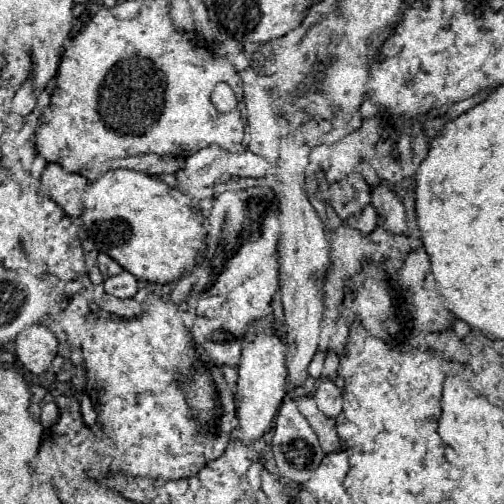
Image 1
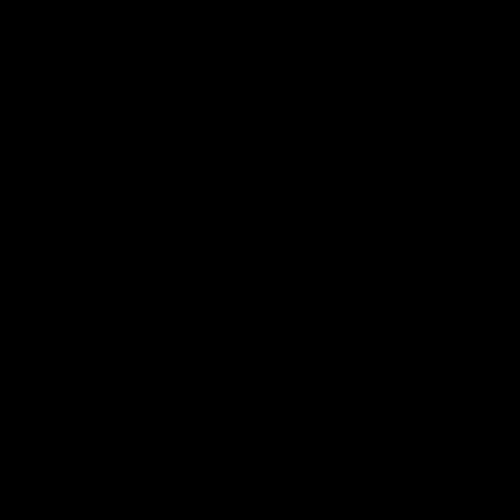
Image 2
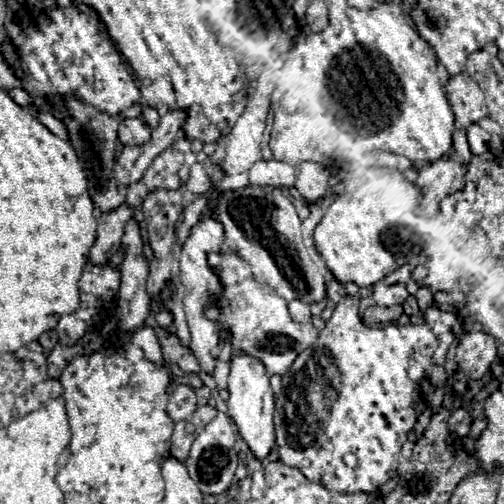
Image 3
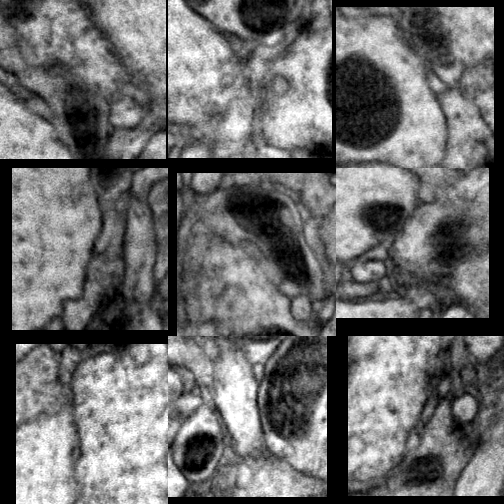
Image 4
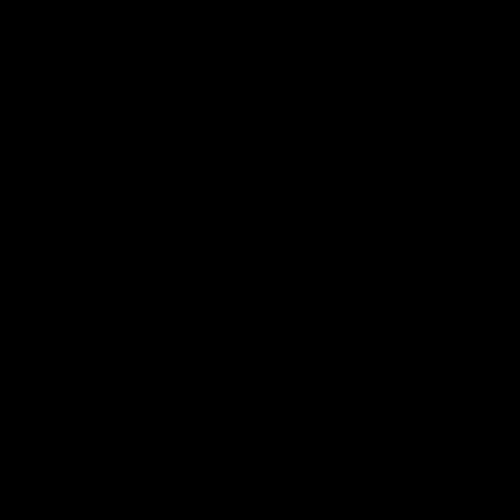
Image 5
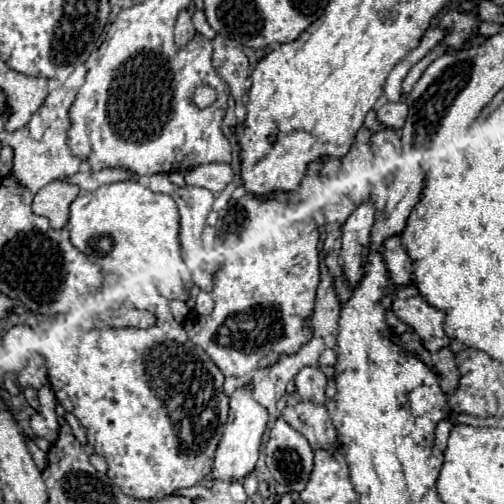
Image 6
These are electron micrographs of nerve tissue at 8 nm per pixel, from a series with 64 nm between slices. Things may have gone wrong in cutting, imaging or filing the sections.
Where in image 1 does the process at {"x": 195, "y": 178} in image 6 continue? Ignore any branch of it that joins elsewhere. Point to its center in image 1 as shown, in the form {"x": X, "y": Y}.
{"x": 248, "y": 165}

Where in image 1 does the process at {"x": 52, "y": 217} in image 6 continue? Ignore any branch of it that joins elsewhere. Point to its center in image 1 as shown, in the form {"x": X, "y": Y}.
{"x": 68, "y": 190}

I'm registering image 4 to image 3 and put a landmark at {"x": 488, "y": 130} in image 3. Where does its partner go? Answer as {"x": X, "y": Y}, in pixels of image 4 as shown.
{"x": 484, "y": 143}

